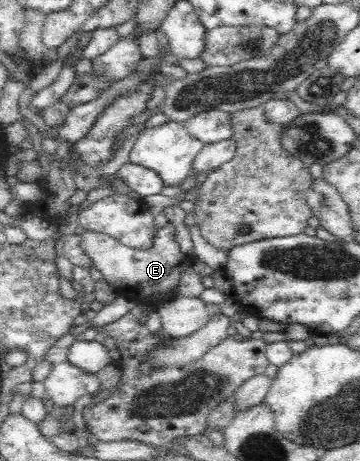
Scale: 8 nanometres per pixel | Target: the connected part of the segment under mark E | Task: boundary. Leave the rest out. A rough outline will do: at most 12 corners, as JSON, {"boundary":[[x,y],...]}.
{"boundary":[[170,222],[152,247],[96,231],[81,246],[115,293],[142,303],[178,294],[182,259]]}

